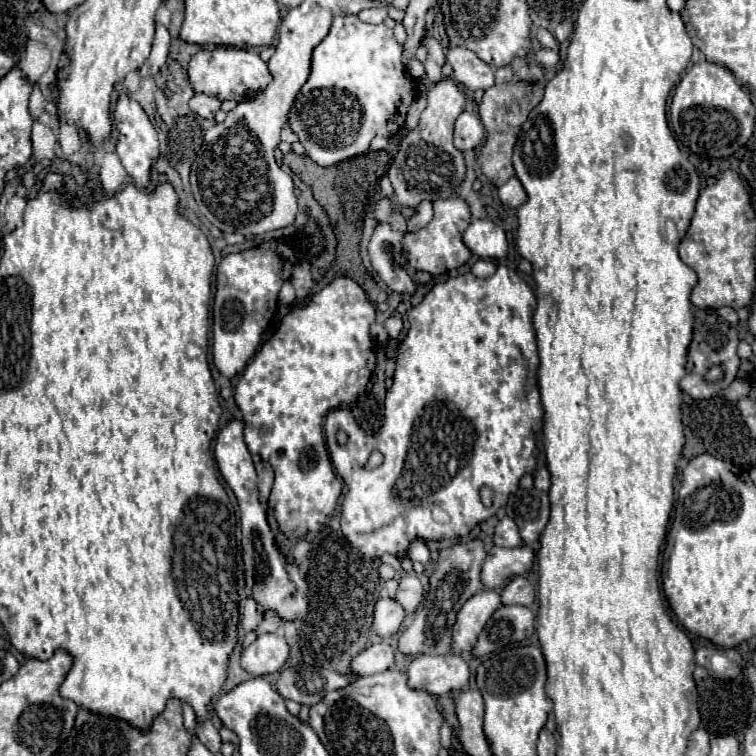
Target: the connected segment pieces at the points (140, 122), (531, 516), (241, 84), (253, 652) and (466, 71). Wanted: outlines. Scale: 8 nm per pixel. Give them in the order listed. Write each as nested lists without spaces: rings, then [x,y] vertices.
[[[122,94],[116,102],[116,110],[114,110],[114,122],[118,126],[120,138],[116,144],[116,152],[122,160],[122,166],[126,168],[126,172],[130,174],[130,178],[134,180],[136,186],[140,188],[148,188],[150,186],[150,172],[154,162],[160,158],[160,144],[158,144],[158,134],[152,126],[152,122],[148,120],[146,112],[142,110],[142,106],[134,100],[130,100],[126,94]]]
[[[520,488],[508,498],[506,510],[508,510],[508,516],[518,524],[524,544],[532,546],[534,542],[538,542],[550,516],[548,494],[536,488],[532,490]]]
[[[230,46],[206,48],[196,52],[188,64],[188,78],[194,92],[202,92],[218,100],[242,100],[248,92],[266,88],[272,80],[266,62],[262,62],[258,54]]]
[[[260,634],[242,654],[242,668],[254,676],[278,672],[288,658],[288,642],[282,634]]]
[[[452,46],[448,50],[448,62],[452,64],[452,78],[460,82],[468,90],[486,90],[494,84],[494,68],[482,62],[476,54],[472,54],[468,48],[456,48]]]

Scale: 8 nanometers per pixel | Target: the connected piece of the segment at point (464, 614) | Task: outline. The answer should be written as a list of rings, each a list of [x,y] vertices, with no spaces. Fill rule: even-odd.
[[[482,590],[472,596],[458,612],[452,626],[452,652],[464,654],[472,652],[480,630],[486,626],[488,618],[500,606],[500,594],[494,590]]]

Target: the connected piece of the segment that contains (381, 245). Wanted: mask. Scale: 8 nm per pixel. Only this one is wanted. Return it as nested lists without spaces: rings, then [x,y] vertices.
[[[382,224],[374,230],[370,244],[368,244],[368,254],[372,260],[372,268],[376,274],[386,282],[388,288],[394,292],[414,292],[414,282],[406,270],[406,254],[402,248],[402,238],[404,232],[394,232],[388,224]]]

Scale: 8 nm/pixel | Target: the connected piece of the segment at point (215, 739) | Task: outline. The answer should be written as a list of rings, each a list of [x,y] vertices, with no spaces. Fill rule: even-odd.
[[[210,720],[198,722],[198,724],[196,724],[196,732],[198,732],[198,738],[202,740],[202,744],[204,744],[210,752],[220,754],[222,740],[220,740],[220,734],[218,734],[218,730],[214,728],[214,724],[212,724]]]

